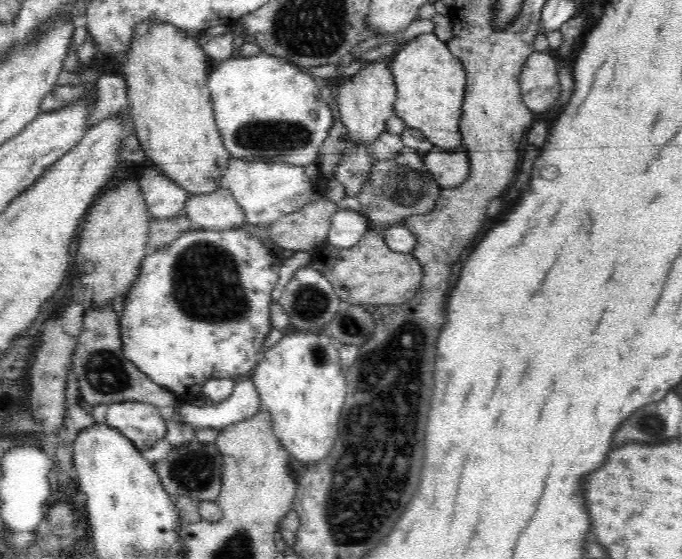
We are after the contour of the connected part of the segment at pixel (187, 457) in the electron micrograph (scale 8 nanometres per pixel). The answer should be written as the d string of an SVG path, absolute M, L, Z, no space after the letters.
M197 439L192 440L182 448L171 448L168 456L164 456L164 460L152 462L151 466L158 474L162 487L174 498L184 494L184 496L203 501L214 500L219 495L223 460L214 442L205 445Z

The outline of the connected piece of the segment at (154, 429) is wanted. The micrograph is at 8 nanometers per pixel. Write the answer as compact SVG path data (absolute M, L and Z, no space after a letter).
M128 400L111 404L105 414L105 423L128 437L136 448L145 451L167 433L165 413L147 402Z

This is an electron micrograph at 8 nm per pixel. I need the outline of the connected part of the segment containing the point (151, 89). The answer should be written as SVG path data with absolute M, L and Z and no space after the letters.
M152 20L151 22L140 22L132 34L132 42L130 42L130 48L126 52L127 61L121 62L121 73L124 77L124 82L128 85L128 110L134 119L135 134L137 139L141 143L141 147L145 156L150 158L148 163L158 168L160 172L163 172L164 176L167 176L172 182L180 185L186 193L192 195L210 195L216 191L216 188L220 188L222 180L226 170L228 169L229 160L231 154L226 150L224 146L221 134L217 129L217 124L214 118L214 109L212 106L212 99L210 89L207 85L207 74L206 66L208 64L207 54L201 47L198 46L196 36L189 36L188 32L184 32L171 24L165 22L159 22Z

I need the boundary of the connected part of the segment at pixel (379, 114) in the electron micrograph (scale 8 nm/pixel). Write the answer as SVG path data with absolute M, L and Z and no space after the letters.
M387 59L366 62L362 70L350 76L350 80L339 87L338 114L341 123L346 127L349 145L368 144L370 146L378 136L385 133L387 120L395 114L394 101L397 90L389 64L390 61Z

